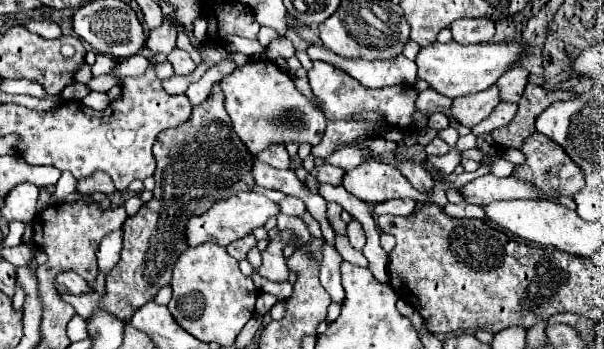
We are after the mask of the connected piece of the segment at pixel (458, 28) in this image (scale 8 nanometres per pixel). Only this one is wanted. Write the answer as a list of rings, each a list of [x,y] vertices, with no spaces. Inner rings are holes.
[[[465,18],[465,20],[455,20],[451,24],[453,40],[469,46],[469,44],[483,44],[489,42],[495,34],[495,24],[487,18]]]

